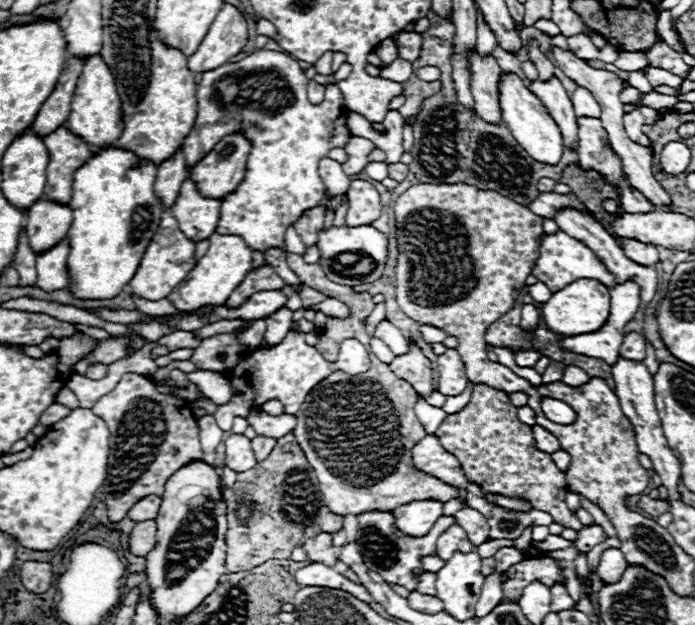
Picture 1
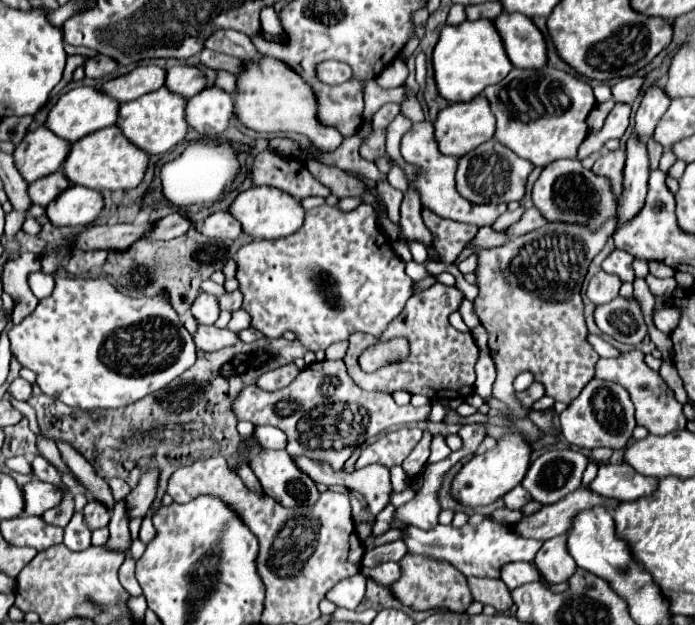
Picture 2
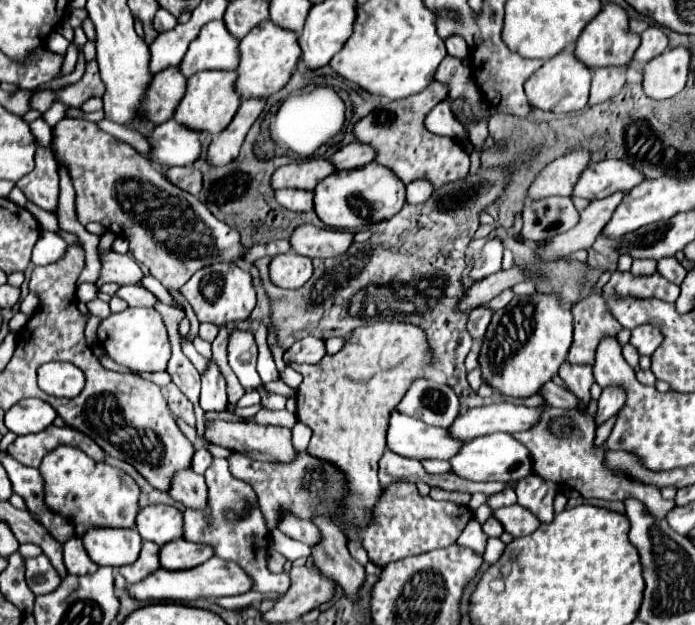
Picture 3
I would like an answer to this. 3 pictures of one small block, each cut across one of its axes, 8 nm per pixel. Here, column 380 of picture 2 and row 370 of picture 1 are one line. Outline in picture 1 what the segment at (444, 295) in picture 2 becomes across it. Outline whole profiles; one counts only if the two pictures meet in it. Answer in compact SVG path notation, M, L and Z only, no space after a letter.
M370 352L370 370L364 374L350 376L346 372L332 372L326 380L316 384L312 392L300 406L296 414L294 436L300 444L308 464L314 468L320 492L324 496L326 506L336 514L364 514L370 510L388 510L408 504L412 500L450 500L458 498L456 488L444 484L432 474L420 472L412 462L412 448L418 440L426 436L424 426L416 418L414 412L416 392L406 382L400 380L384 362Z

